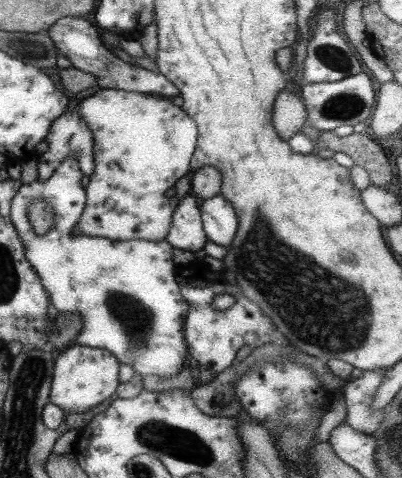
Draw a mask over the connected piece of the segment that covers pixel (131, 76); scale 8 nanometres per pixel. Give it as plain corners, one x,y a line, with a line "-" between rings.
60,17
48,27
46,33
58,54
66,57
75,69
80,69
96,77
96,87
153,95
168,100
180,95
179,90
170,81
167,81
167,78
163,77
161,73
132,66
119,60
117,56
107,53
107,49
99,41
95,25
87,22
85,17

